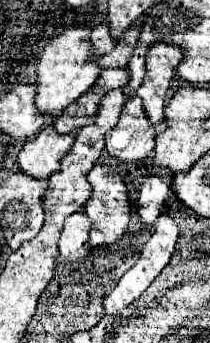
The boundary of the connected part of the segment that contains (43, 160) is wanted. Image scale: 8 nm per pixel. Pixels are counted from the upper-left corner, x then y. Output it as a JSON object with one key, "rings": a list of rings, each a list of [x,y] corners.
{"rings":[[[52,126],[44,128],[34,140],[26,142],[18,154],[24,174],[48,178],[60,170],[60,160],[74,144],[74,134],[58,134]]]}

